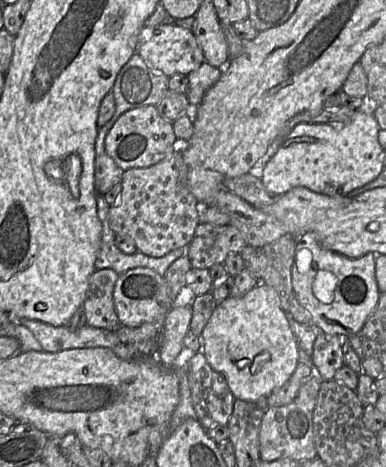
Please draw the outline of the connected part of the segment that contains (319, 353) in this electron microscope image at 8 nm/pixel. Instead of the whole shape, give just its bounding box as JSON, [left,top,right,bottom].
[313,330,344,381]

